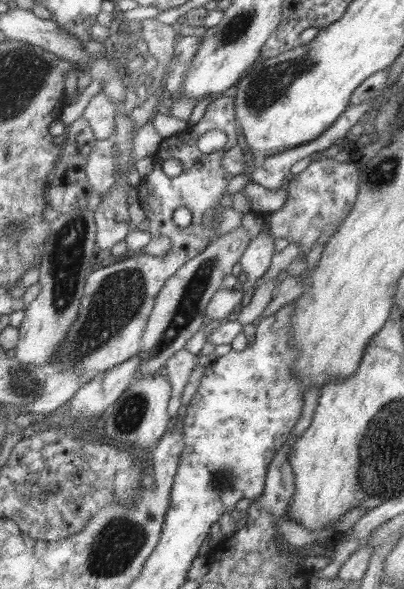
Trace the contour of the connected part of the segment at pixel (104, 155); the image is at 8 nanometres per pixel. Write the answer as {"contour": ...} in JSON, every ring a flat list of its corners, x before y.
{"contour":[[111,138,96,140,84,167,89,185,99,193,100,201,113,185,113,149,114,142]]}

